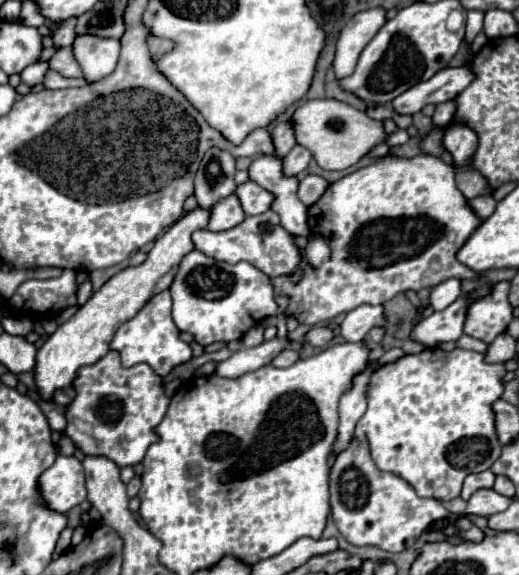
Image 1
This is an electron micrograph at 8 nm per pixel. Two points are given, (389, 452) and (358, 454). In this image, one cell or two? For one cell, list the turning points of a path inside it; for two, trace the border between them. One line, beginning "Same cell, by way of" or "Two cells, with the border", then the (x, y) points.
Two cells, with the border (355, 437), (360, 440), (364, 439), (367, 442), (371, 457), (381, 471), (399, 475), (401, 479), (410, 483), (417, 492), (417, 495), (421, 497)

